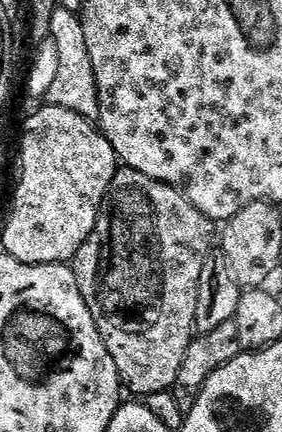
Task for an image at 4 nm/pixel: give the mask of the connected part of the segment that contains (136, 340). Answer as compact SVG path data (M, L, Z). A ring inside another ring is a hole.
M119 168L118 173L112 179L110 190L106 193L106 201L102 205L102 214L98 216L96 227L92 235L80 247L72 262L72 268L76 275L76 283L80 287L80 295L84 295L84 303L88 303L88 311L92 311L92 319L96 319L96 327L100 331L100 339L104 339L104 347L108 347L108 355L112 355L112 363L116 363L116 371L120 375L123 386L135 393L135 398L145 399L173 390L176 383L176 375L180 375L180 367L186 358L188 347L194 341L196 330L196 295L200 291L200 271L204 271L204 263L212 256L212 248L216 245L215 222L207 219L202 212L188 200L179 189L173 189L170 185L160 183L156 179L148 179L148 175L140 175L140 171Z

